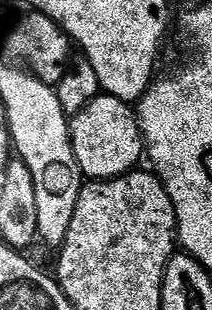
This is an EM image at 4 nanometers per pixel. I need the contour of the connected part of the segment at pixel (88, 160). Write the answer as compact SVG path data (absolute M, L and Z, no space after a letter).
M99 95L84 109L71 114L72 150L78 159L81 174L88 179L118 177L133 170L146 153L144 137L140 133L140 119L129 102Z

